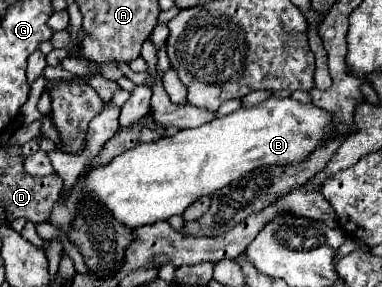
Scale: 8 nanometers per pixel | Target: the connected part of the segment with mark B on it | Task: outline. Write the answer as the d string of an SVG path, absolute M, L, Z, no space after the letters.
M268 98L258 106L238 108L204 126L180 130L152 144L138 144L116 156L108 166L90 170L78 178L70 200L64 206L54 206L48 222L68 228L78 210L78 198L84 194L92 194L98 202L106 204L114 218L128 228L168 220L170 216L182 214L182 210L202 196L242 178L246 172L262 166L304 162L318 146L334 136L338 136L338 126L330 112L314 104L300 104L292 98Z

